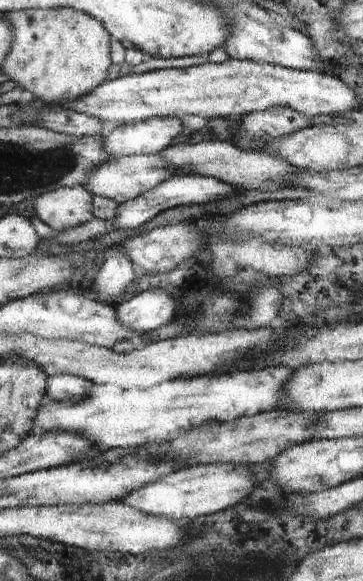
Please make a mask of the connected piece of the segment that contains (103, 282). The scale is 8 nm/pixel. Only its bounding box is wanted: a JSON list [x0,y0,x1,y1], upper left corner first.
[93,248,137,306]

